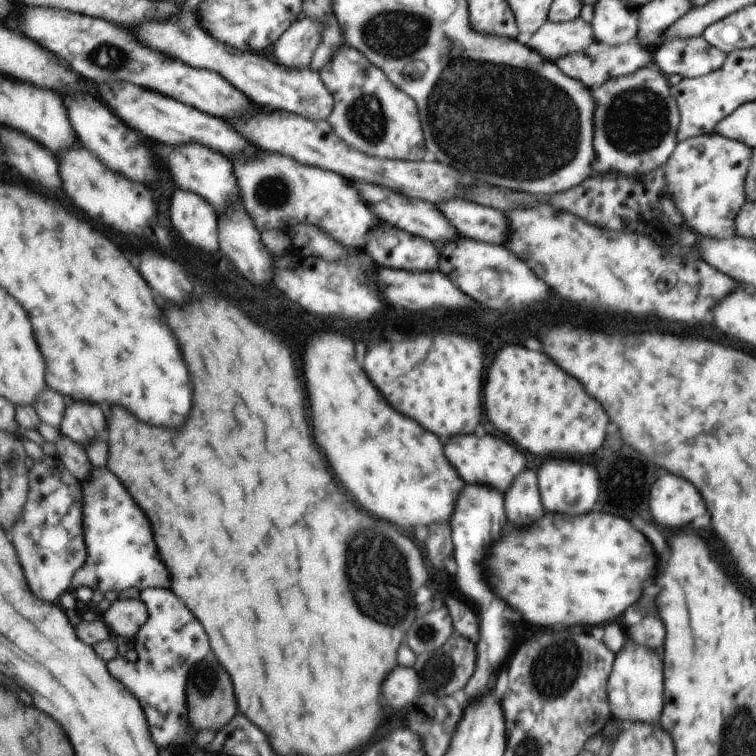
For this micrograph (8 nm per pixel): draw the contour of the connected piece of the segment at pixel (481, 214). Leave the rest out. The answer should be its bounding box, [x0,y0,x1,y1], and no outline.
[437,200,509,246]

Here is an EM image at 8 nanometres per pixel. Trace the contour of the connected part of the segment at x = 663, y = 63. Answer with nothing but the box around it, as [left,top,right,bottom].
[651,36,725,78]

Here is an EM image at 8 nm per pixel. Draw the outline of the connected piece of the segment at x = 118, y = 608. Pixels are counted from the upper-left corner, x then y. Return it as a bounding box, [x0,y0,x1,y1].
[101,599,149,641]

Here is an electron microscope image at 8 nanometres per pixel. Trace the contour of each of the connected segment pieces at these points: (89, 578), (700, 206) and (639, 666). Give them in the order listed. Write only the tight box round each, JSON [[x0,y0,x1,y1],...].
[[73,464,169,592],[663,133,751,240],[609,642,663,724]]

